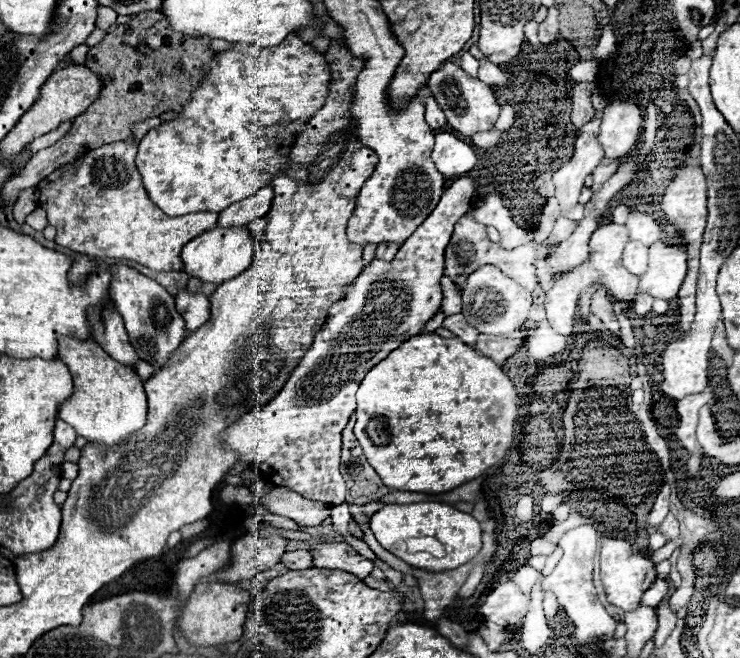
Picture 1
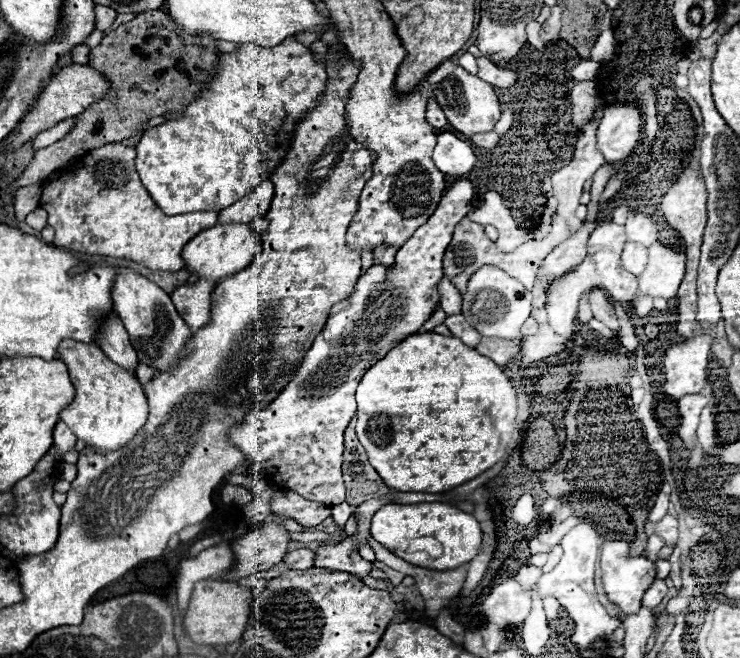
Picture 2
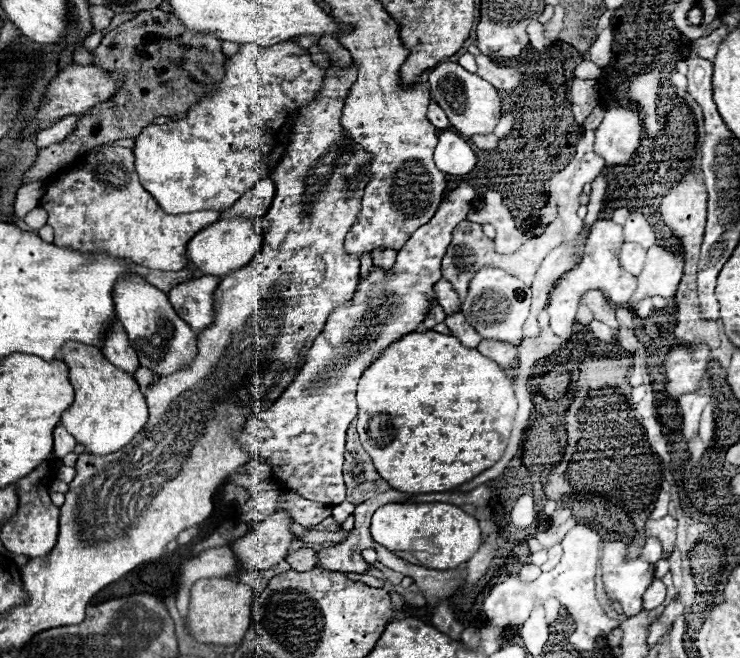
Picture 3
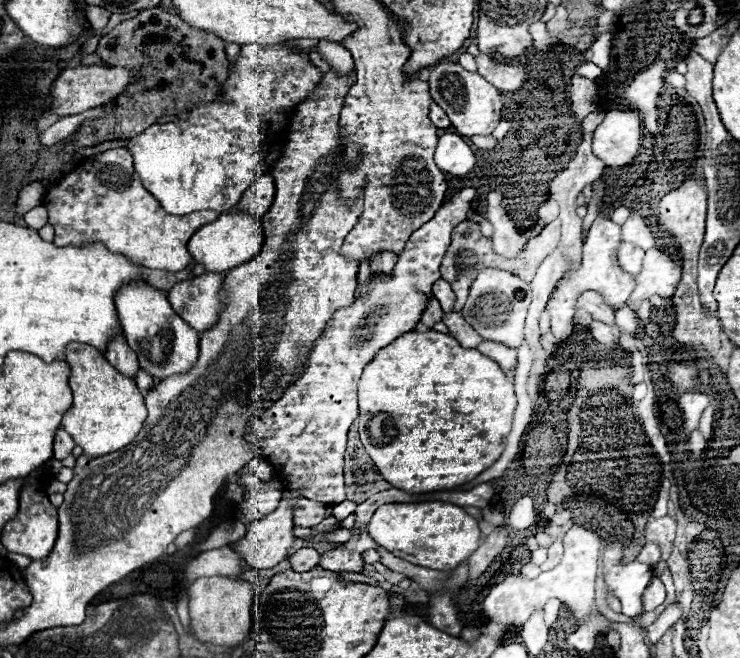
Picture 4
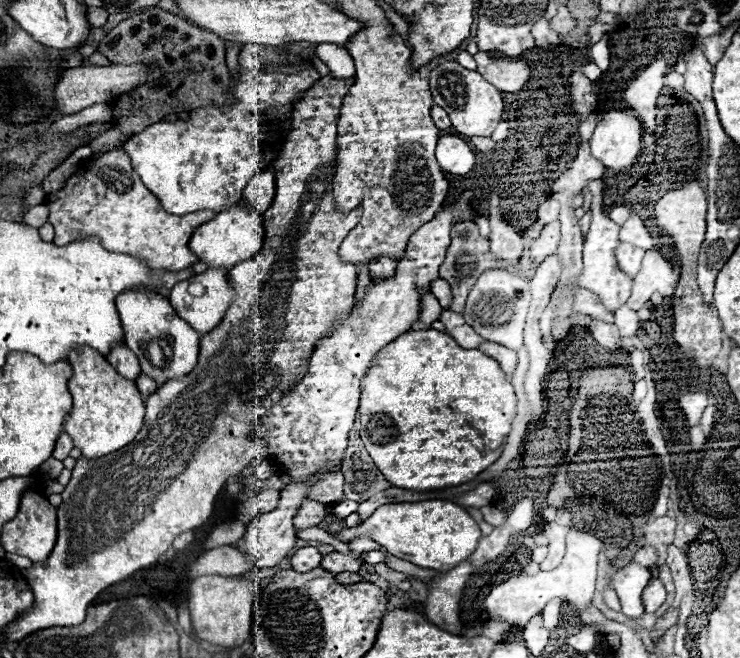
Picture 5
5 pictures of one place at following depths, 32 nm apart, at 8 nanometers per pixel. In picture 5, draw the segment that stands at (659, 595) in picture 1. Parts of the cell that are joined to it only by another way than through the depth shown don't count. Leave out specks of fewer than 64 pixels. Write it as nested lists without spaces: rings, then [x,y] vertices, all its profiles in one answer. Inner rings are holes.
[[[652,578],[642,594],[642,602],[644,602],[646,612],[656,612],[664,604],[664,600],[666,600],[664,584],[658,578]]]

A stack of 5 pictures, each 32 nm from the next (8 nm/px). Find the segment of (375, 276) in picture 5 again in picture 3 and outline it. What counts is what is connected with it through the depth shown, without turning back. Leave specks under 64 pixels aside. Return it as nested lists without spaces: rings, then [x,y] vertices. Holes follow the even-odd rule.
[[[374,250],[372,260],[374,260],[374,266],[380,266],[380,268],[388,270],[396,262],[396,250]]]

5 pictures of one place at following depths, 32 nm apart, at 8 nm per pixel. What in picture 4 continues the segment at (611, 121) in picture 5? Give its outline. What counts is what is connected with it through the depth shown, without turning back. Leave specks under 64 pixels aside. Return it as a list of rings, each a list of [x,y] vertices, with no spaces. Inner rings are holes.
[[[608,110],[606,118],[594,132],[592,152],[610,168],[630,164],[640,148],[642,124],[636,112]],[[638,136],[638,140],[636,140]]]

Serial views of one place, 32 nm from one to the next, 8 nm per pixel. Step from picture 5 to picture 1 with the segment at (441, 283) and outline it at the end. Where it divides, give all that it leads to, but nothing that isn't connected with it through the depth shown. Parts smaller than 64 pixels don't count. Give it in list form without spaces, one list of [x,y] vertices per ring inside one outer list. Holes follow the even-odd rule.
[[[442,276],[442,290],[444,290],[444,300],[442,300],[442,312],[446,316],[450,314],[458,314],[460,312],[460,290],[456,288],[456,284]]]

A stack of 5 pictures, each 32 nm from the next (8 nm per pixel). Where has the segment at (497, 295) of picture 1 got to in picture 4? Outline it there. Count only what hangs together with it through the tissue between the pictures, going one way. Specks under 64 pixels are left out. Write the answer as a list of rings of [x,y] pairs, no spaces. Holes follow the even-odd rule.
[[[488,268],[482,270],[472,282],[462,314],[466,322],[470,322],[470,326],[474,326],[474,330],[478,330],[478,334],[484,340],[494,340],[510,348],[518,348],[524,340],[522,328],[528,314],[528,306],[530,306],[530,286],[526,282],[522,282],[518,276],[506,270]]]

